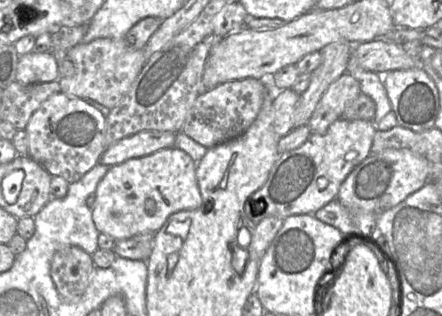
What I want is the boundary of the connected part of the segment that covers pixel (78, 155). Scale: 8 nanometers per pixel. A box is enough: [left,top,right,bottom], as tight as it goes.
[24,92,106,183]

